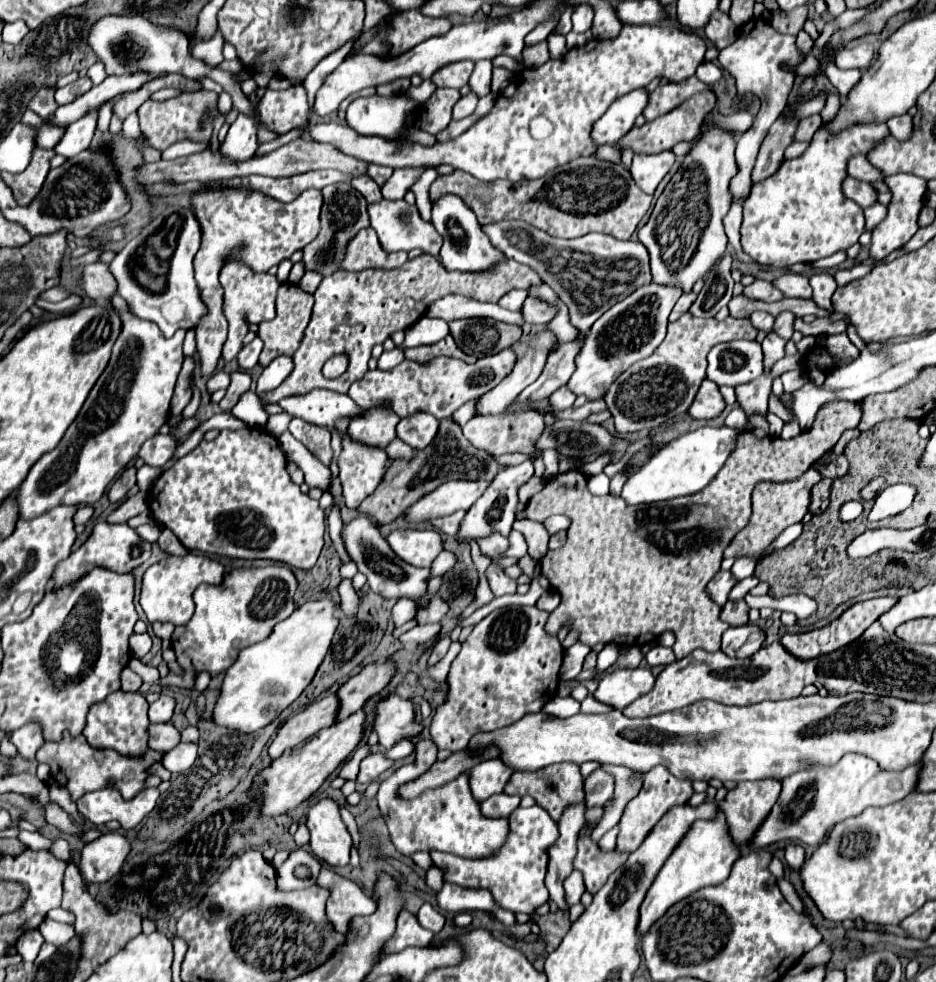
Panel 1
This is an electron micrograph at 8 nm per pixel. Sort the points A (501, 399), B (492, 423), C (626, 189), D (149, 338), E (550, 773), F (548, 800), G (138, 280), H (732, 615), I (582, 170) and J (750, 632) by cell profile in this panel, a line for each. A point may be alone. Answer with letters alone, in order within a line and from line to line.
A
B
C I
D
E F
G
H
J

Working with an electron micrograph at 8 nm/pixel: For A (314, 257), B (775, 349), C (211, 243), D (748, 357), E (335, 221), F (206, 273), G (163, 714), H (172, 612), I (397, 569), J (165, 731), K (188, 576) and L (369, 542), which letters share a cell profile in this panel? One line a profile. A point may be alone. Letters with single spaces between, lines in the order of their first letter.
A E
B
C F
D
G
H K
I L
J

